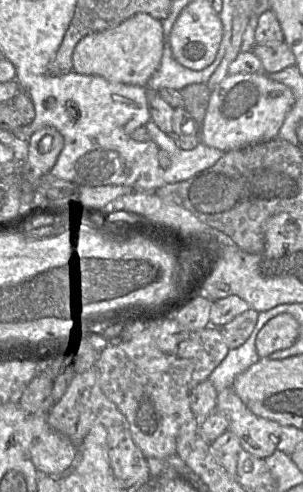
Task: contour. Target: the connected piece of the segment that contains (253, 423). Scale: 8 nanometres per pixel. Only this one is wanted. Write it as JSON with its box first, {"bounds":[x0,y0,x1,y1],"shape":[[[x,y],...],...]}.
{"bounds":[216,386,281,459],"shape":[[[232,386],[218,393],[216,411],[227,418],[229,430],[236,434],[247,452],[266,459],[277,450],[281,425],[254,414]]]}

